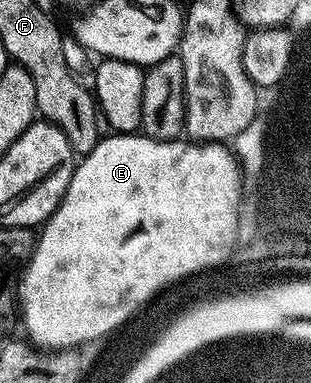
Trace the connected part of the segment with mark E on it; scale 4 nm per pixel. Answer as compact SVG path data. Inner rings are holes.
M105 135L102 136L101 140L97 142L95 148L87 154L84 154L76 162L73 178L71 183L67 187L67 191L63 195L63 199L59 203L59 207L55 212L49 216L49 220L45 222L44 225L40 226L39 236L36 238L33 247L33 256L29 258L23 272L19 277L19 313L20 316L25 316L25 329L29 332L28 338L35 343L53 348L66 350L71 349L75 345L79 345L87 340L93 340L96 337L104 338L113 329L119 328L125 324L131 317L134 316L142 307L148 306L150 302L154 299L153 293L157 293L160 289L165 289L168 287L172 281L181 281L184 277L189 277L192 273L201 273L205 271L213 271L217 269L217 266L213 264L214 259L217 259L220 263L226 260L223 255L223 250L229 249L229 242L231 240L231 223L233 218L238 215L238 209L241 206L241 196L242 196L242 168L232 152L224 144L221 143L198 143L192 139L178 139L175 141L156 141L150 137L144 135Z

